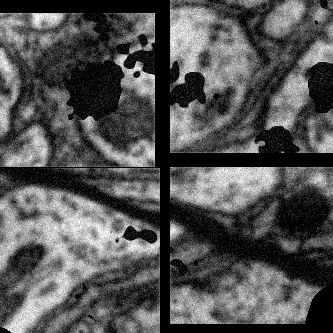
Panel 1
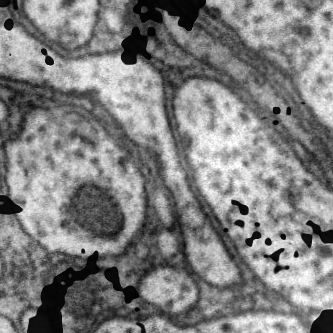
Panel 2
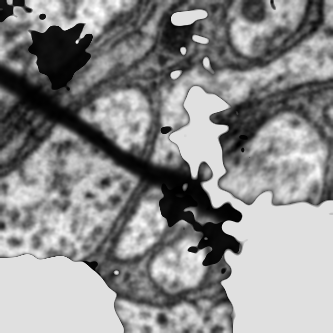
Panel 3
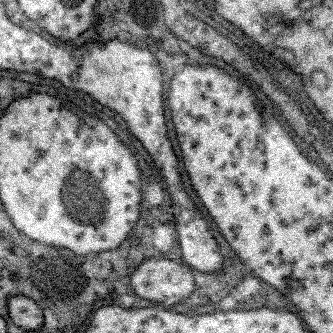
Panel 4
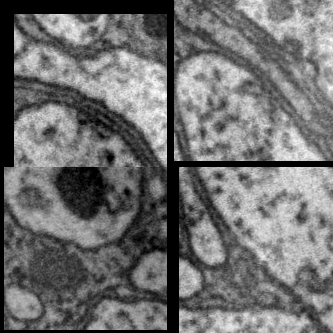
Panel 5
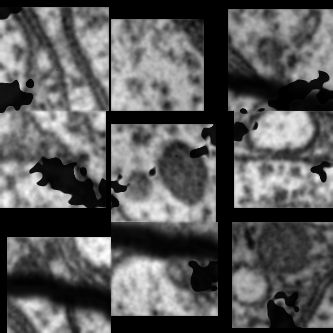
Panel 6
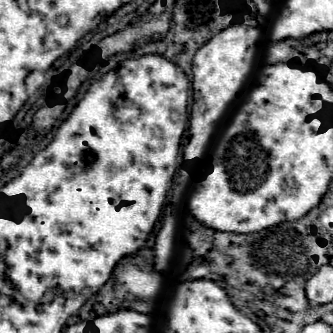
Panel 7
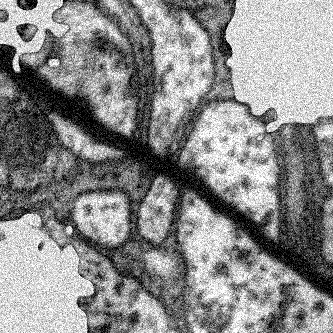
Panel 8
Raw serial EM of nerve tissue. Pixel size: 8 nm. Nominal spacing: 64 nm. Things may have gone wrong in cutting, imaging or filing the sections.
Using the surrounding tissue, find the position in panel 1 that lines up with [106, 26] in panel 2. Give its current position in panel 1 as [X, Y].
[317, 172]

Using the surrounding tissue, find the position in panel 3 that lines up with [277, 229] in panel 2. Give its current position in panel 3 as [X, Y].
[63, 216]

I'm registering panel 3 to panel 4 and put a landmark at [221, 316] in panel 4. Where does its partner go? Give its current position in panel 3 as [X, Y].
[123, 298]

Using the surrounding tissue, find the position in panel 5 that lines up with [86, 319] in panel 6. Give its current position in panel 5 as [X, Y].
[188, 109]

